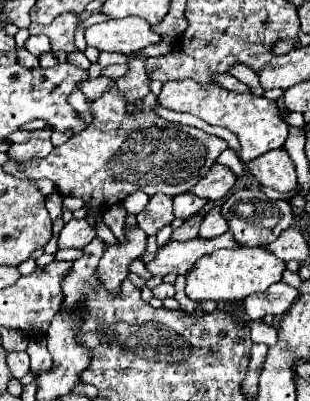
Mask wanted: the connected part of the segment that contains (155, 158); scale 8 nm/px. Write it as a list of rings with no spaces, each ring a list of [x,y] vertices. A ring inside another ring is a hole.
[[[134,57],[128,63],[130,71],[122,79],[116,81],[116,87],[108,89],[98,101],[92,103],[94,121],[88,125],[86,133],[74,135],[64,145],[54,147],[46,159],[33,159],[22,164],[39,164],[40,170],[46,176],[44,178],[50,179],[62,195],[84,199],[84,205],[88,209],[106,209],[108,201],[110,201],[110,207],[114,207],[114,205],[122,203],[132,191],[140,189],[140,191],[148,193],[150,197],[156,193],[164,193],[170,197],[176,195],[174,197],[174,215],[178,219],[188,219],[206,205],[206,199],[194,197],[192,193],[186,193],[186,191],[190,189],[190,185],[198,183],[198,177],[202,177],[202,173],[206,173],[206,169],[210,169],[210,165],[216,163],[218,155],[228,147],[228,143],[224,139],[204,133],[196,127],[166,121],[152,111],[152,107],[156,105],[156,97],[150,93],[150,87],[148,87],[144,59],[146,57]],[[126,101],[134,101],[138,105],[140,113],[136,117],[126,113],[126,109],[124,109]]]

